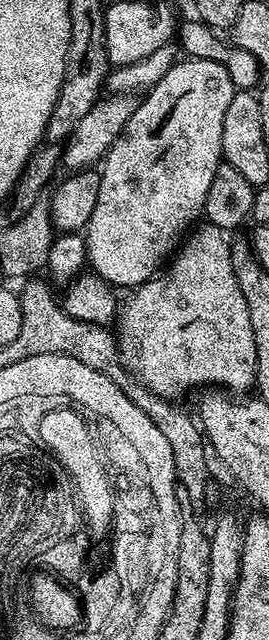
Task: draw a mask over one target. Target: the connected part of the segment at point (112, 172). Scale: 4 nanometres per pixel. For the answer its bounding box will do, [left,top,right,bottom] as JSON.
[84,59,237,288]

